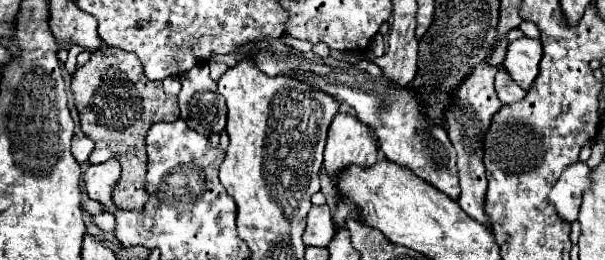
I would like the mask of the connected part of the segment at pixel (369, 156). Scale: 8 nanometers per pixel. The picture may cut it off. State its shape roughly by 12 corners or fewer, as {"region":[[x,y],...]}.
{"region":[[338,113],[328,131],[324,169],[340,169],[378,159],[372,129]]}

